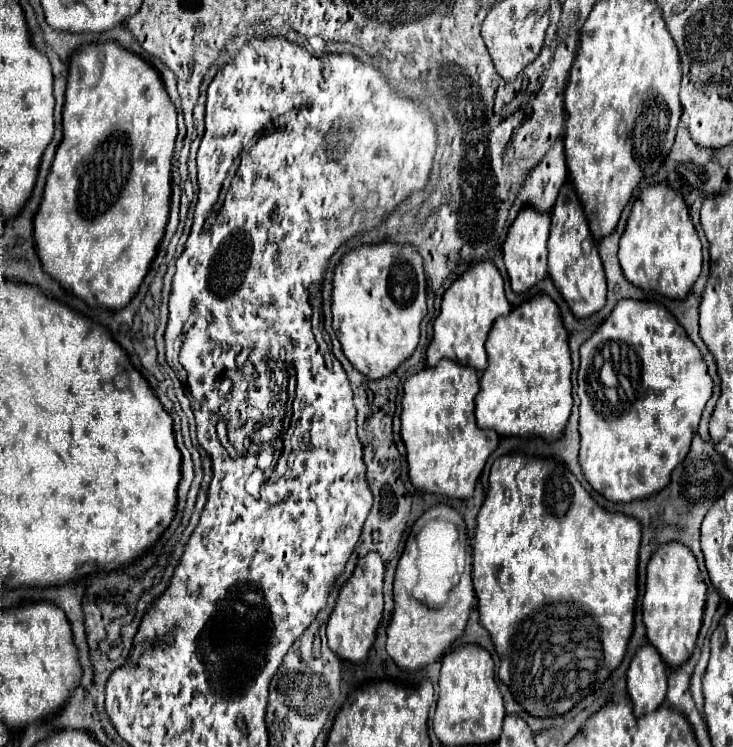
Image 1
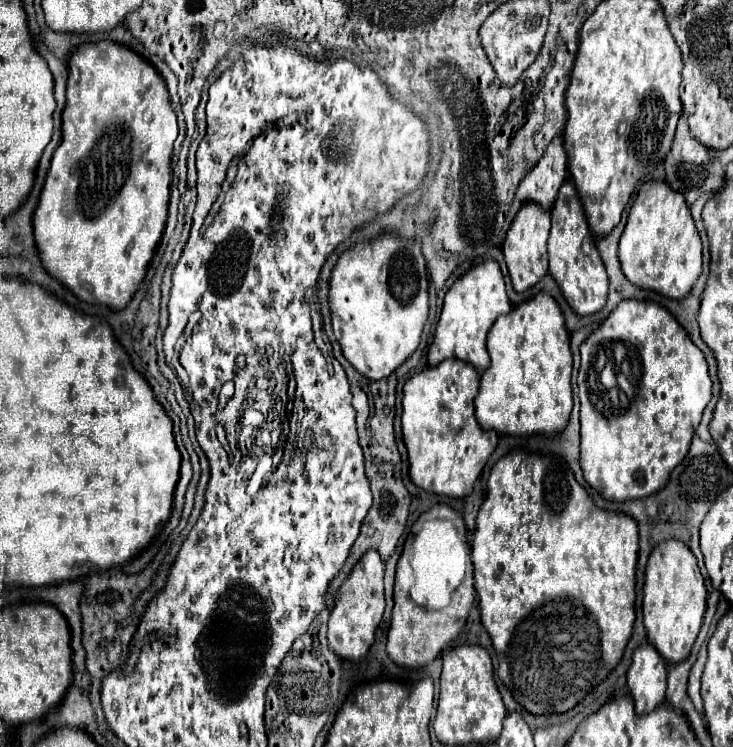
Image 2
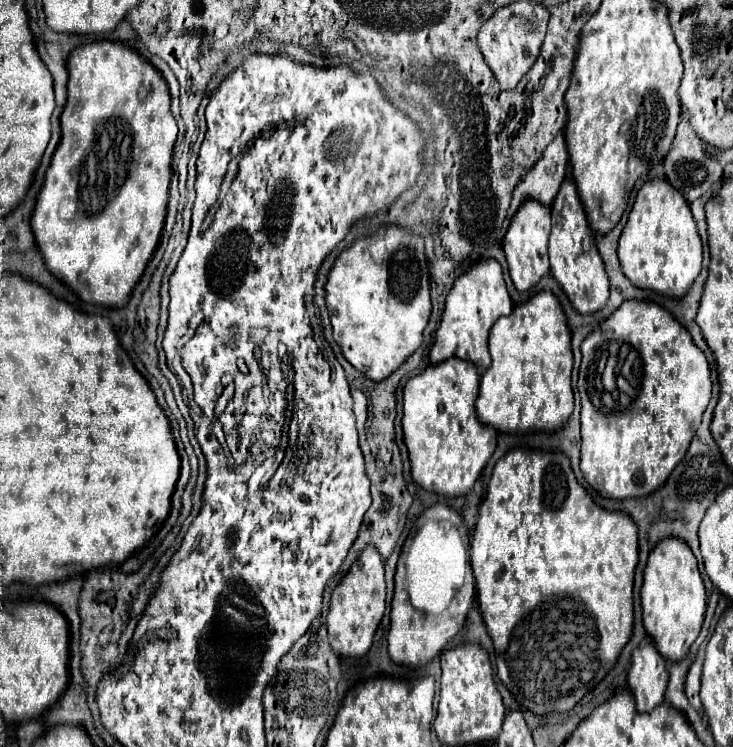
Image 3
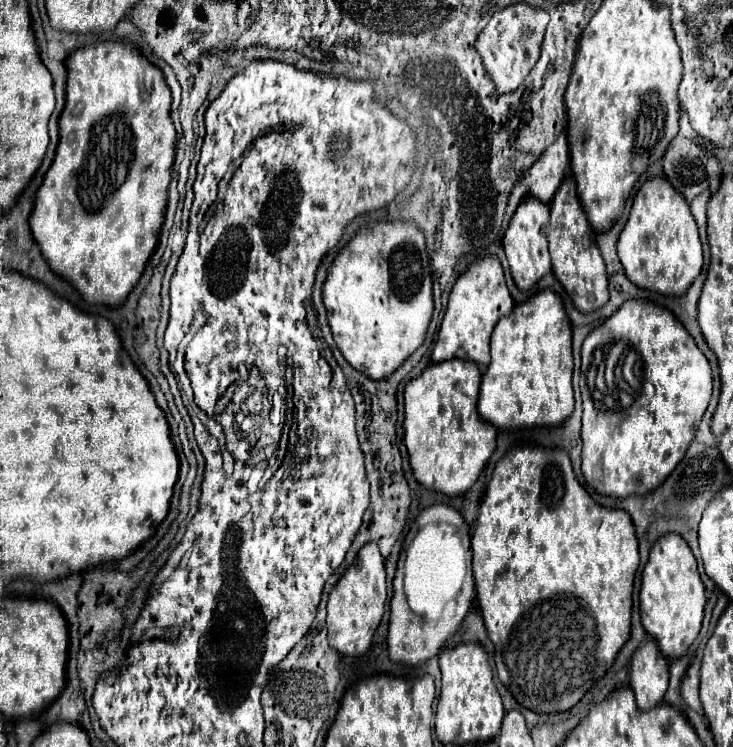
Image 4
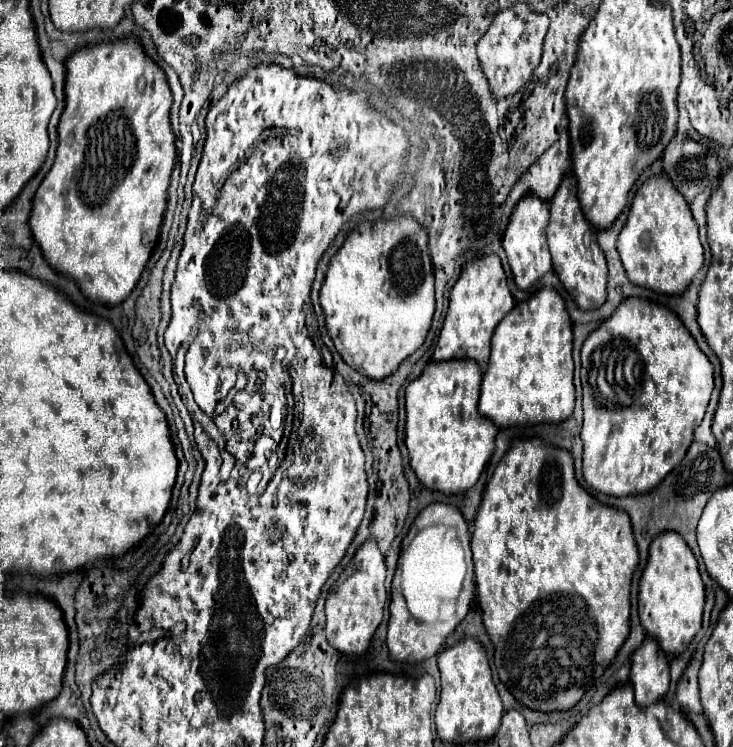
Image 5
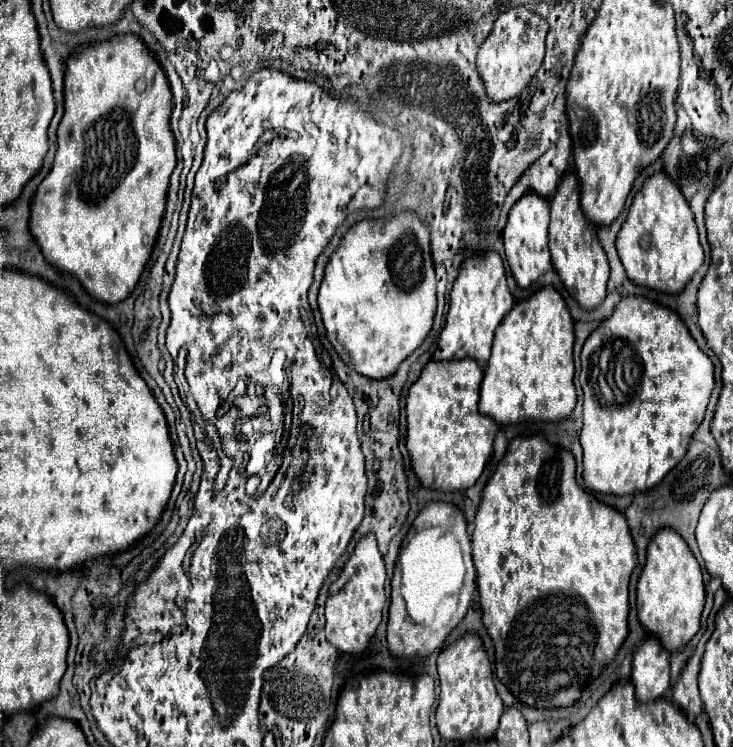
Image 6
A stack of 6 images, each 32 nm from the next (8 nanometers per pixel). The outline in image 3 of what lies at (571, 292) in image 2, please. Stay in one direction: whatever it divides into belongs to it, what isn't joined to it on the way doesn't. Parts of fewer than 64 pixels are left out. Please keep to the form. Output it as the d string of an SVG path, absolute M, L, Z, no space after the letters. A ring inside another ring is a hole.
M564 180L550 210L552 221L548 239L550 272L568 294L572 306L580 314L592 314L604 308L604 304L608 302L608 276L596 247L596 241L593 240L592 232L588 228L588 220L580 204L574 180Z

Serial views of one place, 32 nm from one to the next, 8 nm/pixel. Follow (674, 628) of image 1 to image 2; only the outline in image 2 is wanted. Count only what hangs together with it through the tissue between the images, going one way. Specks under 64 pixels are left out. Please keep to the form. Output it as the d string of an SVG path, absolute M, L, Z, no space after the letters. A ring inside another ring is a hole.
M680 540L660 542L650 554L642 590L644 626L650 642L656 646L660 656L664 656L664 660L672 664L682 662L690 654L706 612L704 578L698 570L696 558L692 556L692 552L688 552L688 546L680 544Z

